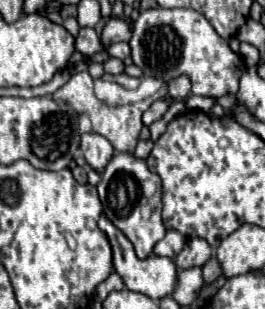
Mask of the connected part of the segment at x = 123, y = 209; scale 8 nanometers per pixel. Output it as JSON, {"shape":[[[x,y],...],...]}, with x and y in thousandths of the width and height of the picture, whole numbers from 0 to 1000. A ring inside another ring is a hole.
{"shape":[[[430,495],[423,521],[385,560],[377,592],[362,599],[362,618],[385,650],[392,696],[498,780],[528,838],[558,832],[581,793],[626,754],[626,735],[604,702],[604,573],[589,573],[589,560],[558,547],[551,521],[521,515],[506,495]],[[543,599],[581,599],[581,612],[551,618]]]}

